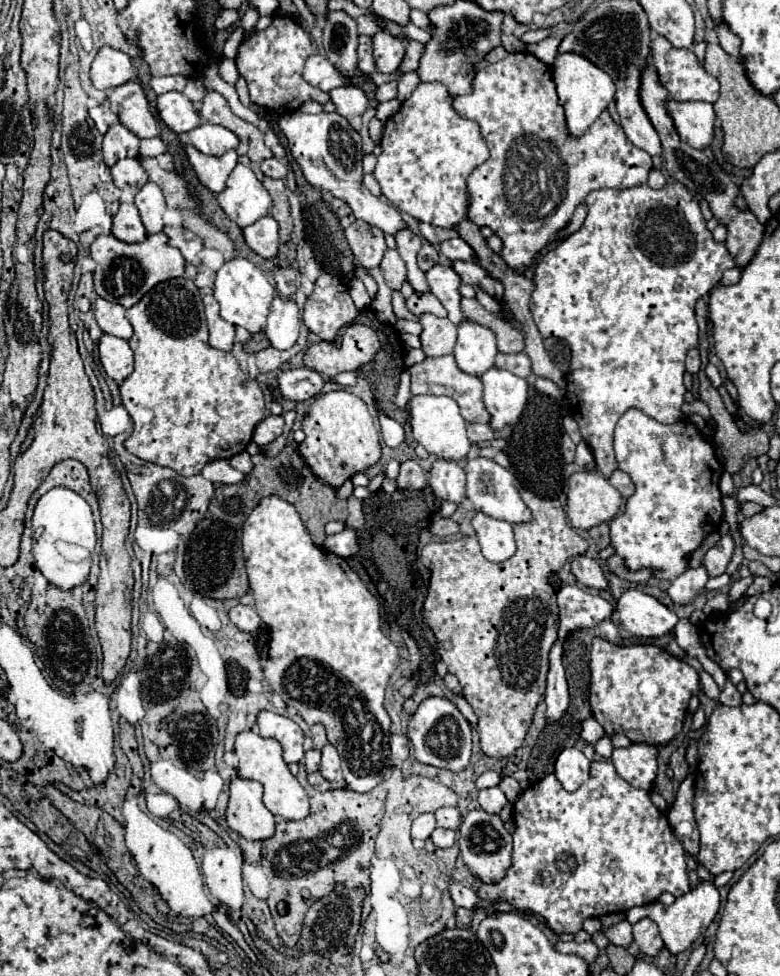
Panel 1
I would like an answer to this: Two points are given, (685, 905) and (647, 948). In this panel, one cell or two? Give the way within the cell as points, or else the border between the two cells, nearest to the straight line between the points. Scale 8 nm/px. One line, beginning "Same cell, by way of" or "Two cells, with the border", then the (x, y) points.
Two cells, with the border (633, 921), (647, 917), (653, 919), (658, 925), (661, 939), (664, 941), (664, 947)

